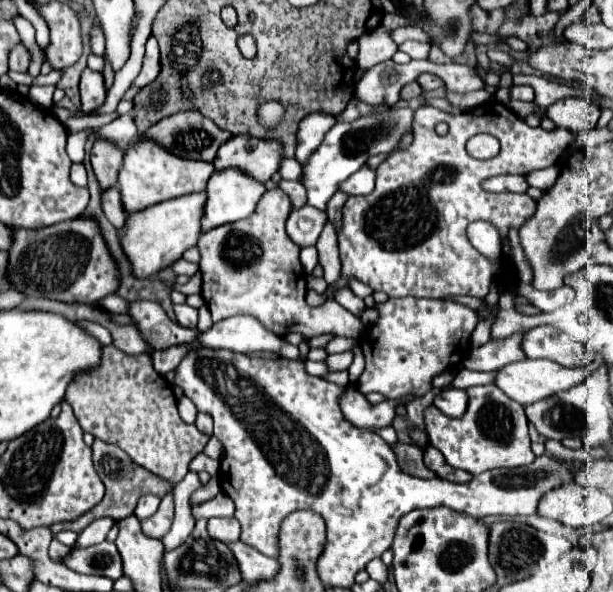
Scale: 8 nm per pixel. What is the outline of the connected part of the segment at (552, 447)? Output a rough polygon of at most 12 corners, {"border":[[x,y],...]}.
{"border":[[545,439],[545,449],[557,459],[587,459],[589,451],[565,449],[559,441]]}

